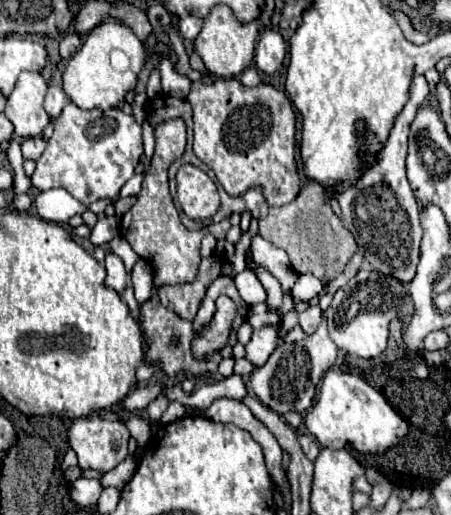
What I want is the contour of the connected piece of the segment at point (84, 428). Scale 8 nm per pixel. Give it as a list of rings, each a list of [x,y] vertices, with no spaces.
[[[100,417],[76,419],[68,431],[68,443],[78,455],[78,463],[84,469],[110,471],[128,455],[128,429],[122,421],[104,421]]]

